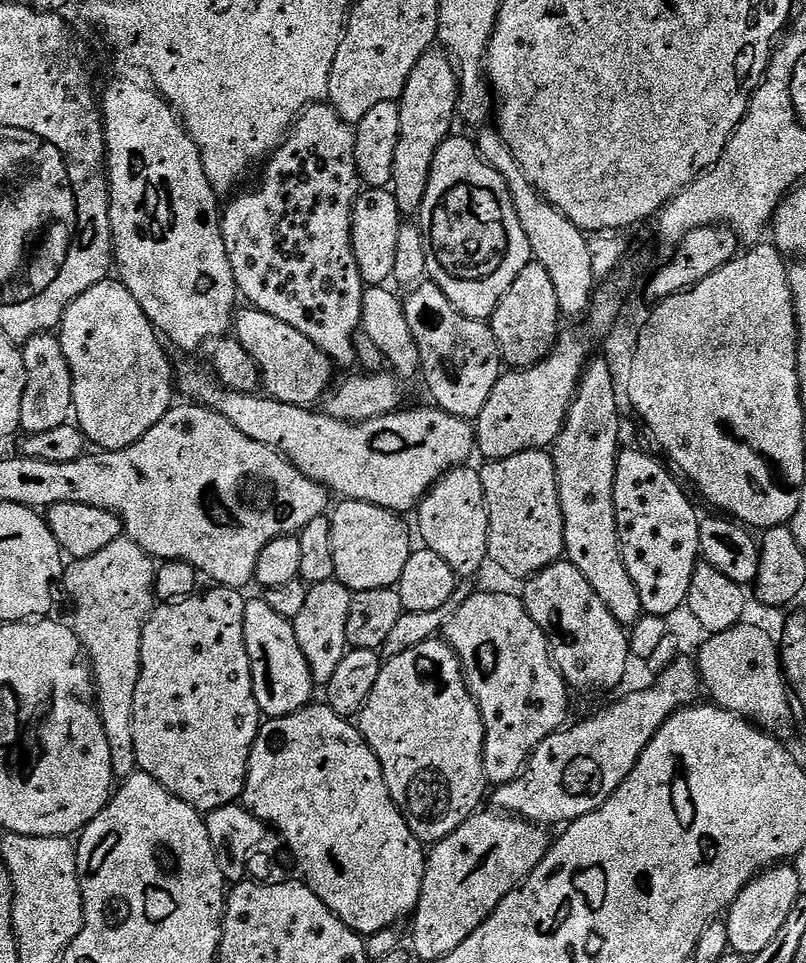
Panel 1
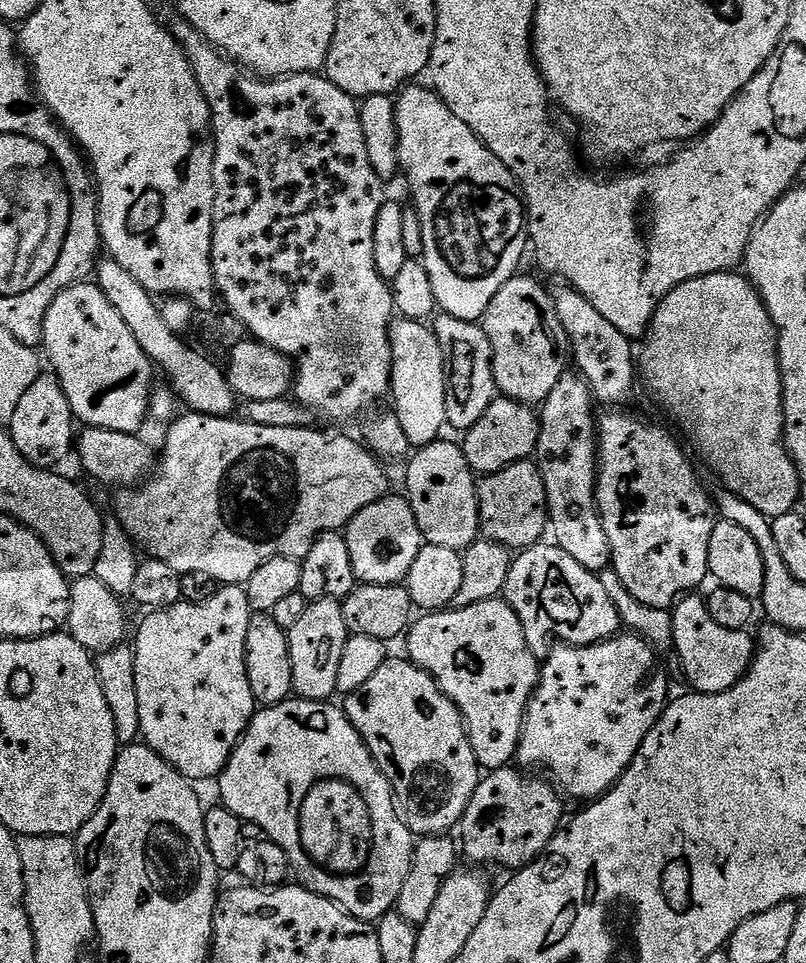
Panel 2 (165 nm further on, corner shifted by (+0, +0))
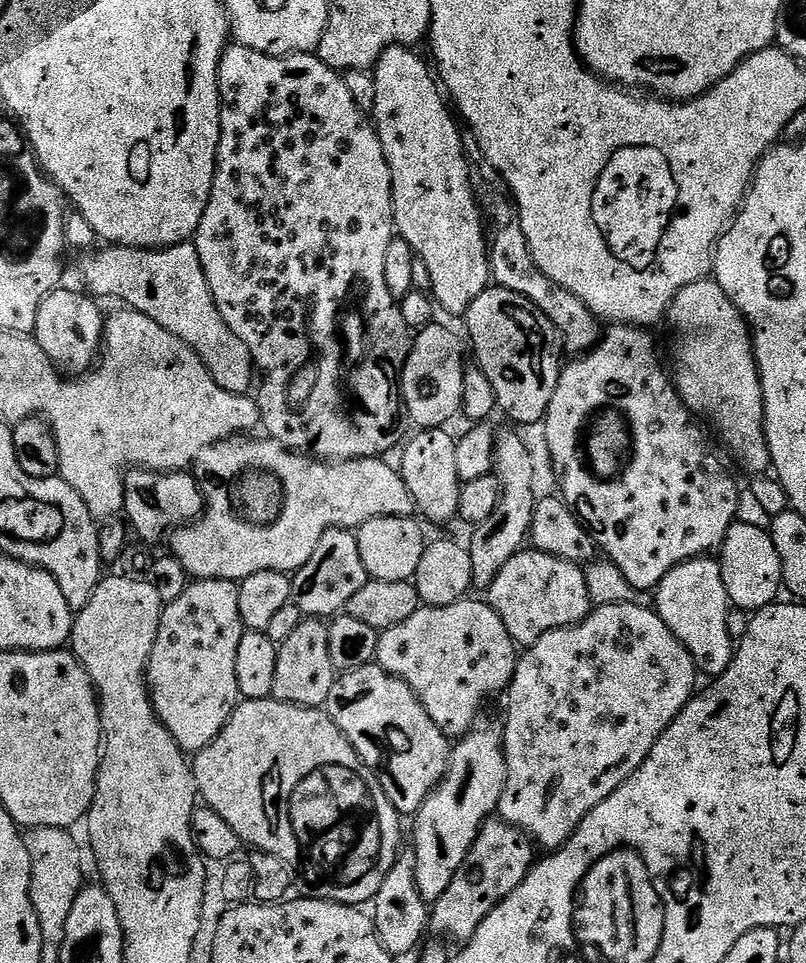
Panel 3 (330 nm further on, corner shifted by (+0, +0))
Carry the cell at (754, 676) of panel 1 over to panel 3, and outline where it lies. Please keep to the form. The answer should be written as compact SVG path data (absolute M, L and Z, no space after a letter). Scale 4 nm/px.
M697 558L680 564L654 589L656 613L674 630L674 638L686 646L694 658L697 669L708 678L722 675L732 665L734 641L726 630L730 611L726 586L722 582L720 561L716 558Z

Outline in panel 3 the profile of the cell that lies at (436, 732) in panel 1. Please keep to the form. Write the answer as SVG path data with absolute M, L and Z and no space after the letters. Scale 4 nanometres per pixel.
M373 662L365 668L345 672L337 679L328 695L326 711L338 730L342 730L344 737L352 743L364 765L376 775L386 798L390 798L401 817L415 817L428 796L443 782L452 748L449 737L438 730L438 726L434 726L430 714L426 714L412 687Z

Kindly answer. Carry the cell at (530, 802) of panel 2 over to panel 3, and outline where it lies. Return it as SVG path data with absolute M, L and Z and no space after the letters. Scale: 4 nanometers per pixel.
M489 818L480 827L474 846L466 854L454 882L442 898L438 898L430 908L430 928L440 936L467 942L475 934L482 918L498 906L522 883L534 863L534 841L521 828L507 824L499 818Z

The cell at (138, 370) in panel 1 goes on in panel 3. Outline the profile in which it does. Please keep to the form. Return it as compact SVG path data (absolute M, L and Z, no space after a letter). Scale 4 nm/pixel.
M61 286L45 298L42 306L38 306L34 333L36 341L52 365L64 374L83 374L89 371L101 351L104 339L105 313L100 313L96 305L99 303L91 295L80 292L71 292L67 286Z

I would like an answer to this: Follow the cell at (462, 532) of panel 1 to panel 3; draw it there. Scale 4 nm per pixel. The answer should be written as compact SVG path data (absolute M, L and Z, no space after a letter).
M430 428L420 430L415 433L417 436L409 443L403 445L405 458L403 459L402 470L400 475L404 477L406 486L416 503L416 512L419 513L425 521L433 520L436 524L444 524L447 520L456 520L460 510L460 489L462 482L458 478L458 465L454 463L458 459L456 453L457 437L451 436L448 430L444 428Z

